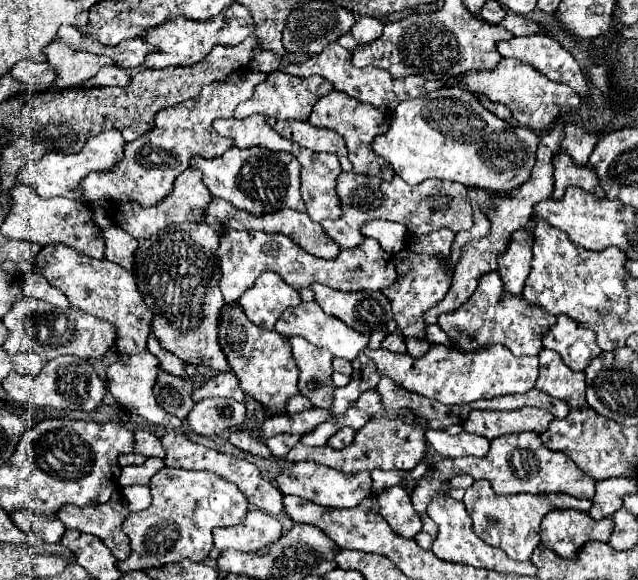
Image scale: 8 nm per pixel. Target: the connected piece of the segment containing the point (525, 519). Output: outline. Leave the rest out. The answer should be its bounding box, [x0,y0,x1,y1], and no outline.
[464,481,592,561]

